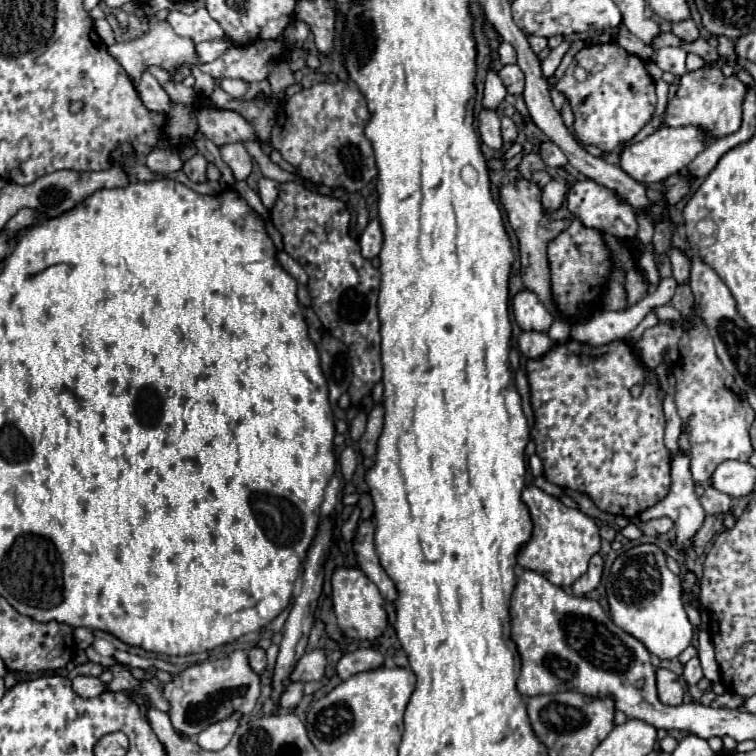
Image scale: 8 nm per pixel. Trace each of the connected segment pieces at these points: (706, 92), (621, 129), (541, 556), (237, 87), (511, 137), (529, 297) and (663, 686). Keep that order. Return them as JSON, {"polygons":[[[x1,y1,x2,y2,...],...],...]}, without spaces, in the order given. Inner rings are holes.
{"polygons":[[[703,65,695,71,687,71,679,79,679,89,667,103,665,125,683,127,683,125,699,125,713,137,725,137,735,133,741,127,741,105,747,93,747,85,737,79,737,75,725,77,719,67]],[[597,43,587,45,575,53,567,73,557,81,555,89,563,93,575,115,575,137,581,145,597,145,603,151,615,151,625,141,631,141,655,113,655,81,645,69,645,63,619,47,619,43],[583,67,587,71,585,81,575,79,575,69]],[[529,485,523,489,523,501,529,507,533,519,533,535,519,553,519,565,535,573,543,573,553,585,571,587,589,565,589,559,599,553,599,527,579,509,565,507,557,497,547,495,543,489]],[[223,79,221,81,221,87,223,87,223,91,225,93,229,93,231,97,243,97,245,93,247,93,247,87,249,87,249,83,247,81,243,81,243,79]],[[501,117,501,135,505,145,511,145,517,139,517,125,509,117]],[[519,291,513,297,513,317,523,331,547,331,553,323,553,315,539,301,533,291]],[[657,669,657,691,659,701,665,705,683,703,683,687,679,683,679,677,669,669]]]}

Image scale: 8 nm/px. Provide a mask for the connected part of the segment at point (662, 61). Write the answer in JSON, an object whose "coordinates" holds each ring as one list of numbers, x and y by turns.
{"coordinates":[[663,47,657,49,655,53,655,63,659,65,661,71,669,71,675,77,681,77,687,69,685,69,685,51,681,47]]}

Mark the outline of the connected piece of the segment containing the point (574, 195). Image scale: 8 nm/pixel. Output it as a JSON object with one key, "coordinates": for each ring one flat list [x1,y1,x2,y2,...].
{"coordinates":[[585,179,585,181,577,181,569,195,567,195,567,207,569,211,585,225,585,227,593,227,599,229,603,233,609,233,613,237,619,239,637,239,637,219,635,219,635,211,631,211,631,207,627,207,627,203,623,203,619,199,619,195,615,195,615,191]]}

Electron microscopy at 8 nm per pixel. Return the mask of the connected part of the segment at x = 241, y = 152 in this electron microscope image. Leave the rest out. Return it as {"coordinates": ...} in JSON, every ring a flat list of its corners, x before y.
{"coordinates":[[229,143,221,147,221,157,223,161,231,167,235,179,247,179,247,175,251,173,251,155,247,153,243,143]]}

